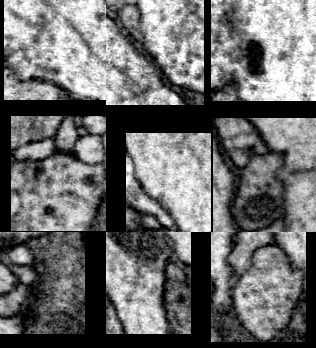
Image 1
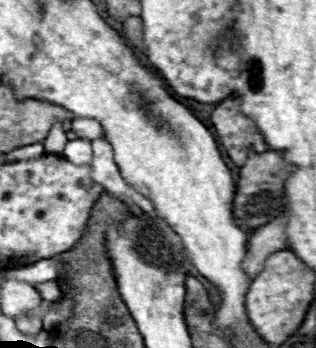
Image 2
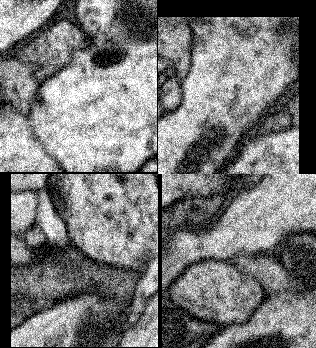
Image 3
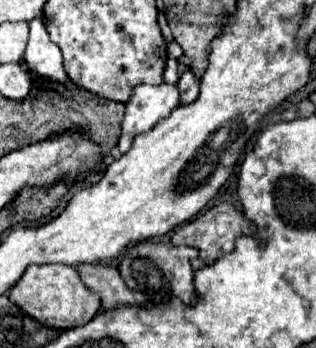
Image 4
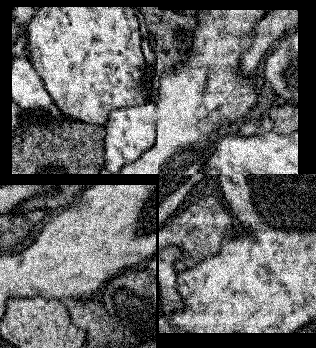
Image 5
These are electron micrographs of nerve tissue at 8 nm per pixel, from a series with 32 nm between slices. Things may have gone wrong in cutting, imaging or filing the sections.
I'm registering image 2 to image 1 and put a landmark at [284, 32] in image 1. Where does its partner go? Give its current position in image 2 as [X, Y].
[284, 47]

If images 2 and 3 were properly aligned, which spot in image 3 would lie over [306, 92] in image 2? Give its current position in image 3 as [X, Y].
[102, 110]

